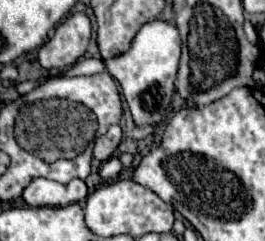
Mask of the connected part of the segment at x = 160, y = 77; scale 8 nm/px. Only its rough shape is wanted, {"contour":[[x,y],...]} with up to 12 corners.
{"contour":[[150,20],[106,60],[138,126],[160,122],[182,42]]}

